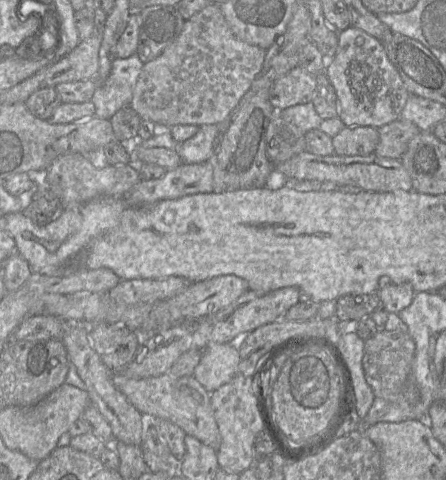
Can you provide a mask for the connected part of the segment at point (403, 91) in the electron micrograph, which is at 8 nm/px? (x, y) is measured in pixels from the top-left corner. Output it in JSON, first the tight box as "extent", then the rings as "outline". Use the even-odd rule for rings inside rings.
{"extent":[324,26,410,129],"outline":[[[353,26],[338,32],[337,51],[334,57],[327,61],[324,73],[336,92],[338,117],[346,127],[361,126],[379,129],[400,118],[410,97],[398,71],[390,62],[382,41]]]}

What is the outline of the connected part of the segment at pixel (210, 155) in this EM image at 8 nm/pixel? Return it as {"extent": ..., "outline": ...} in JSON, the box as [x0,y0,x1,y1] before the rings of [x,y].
{"extent":[177,117,229,164],"outline":[[[229,117],[219,124],[199,127],[197,133],[178,145],[177,152],[182,164],[199,164],[213,160],[221,135],[227,130]]]}

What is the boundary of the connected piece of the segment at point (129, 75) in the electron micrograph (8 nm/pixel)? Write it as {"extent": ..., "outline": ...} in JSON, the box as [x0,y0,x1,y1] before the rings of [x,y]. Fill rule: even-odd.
{"extent":[91,54,143,120],"outline":[[[136,54],[113,59],[108,77],[98,83],[91,99],[95,106],[95,117],[110,120],[117,111],[130,105],[143,65]]]}

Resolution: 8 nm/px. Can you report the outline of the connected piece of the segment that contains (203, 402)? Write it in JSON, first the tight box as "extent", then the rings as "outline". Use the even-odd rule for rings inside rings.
{"extent":[113,374,221,451],"outline":[[[113,374],[113,382],[120,392],[145,418],[167,420],[181,428],[186,435],[195,437],[215,451],[218,450],[221,443],[221,436],[211,409],[210,393],[208,393],[192,375],[173,377],[169,374],[163,374],[157,377],[133,379],[125,377],[122,374]]]}

